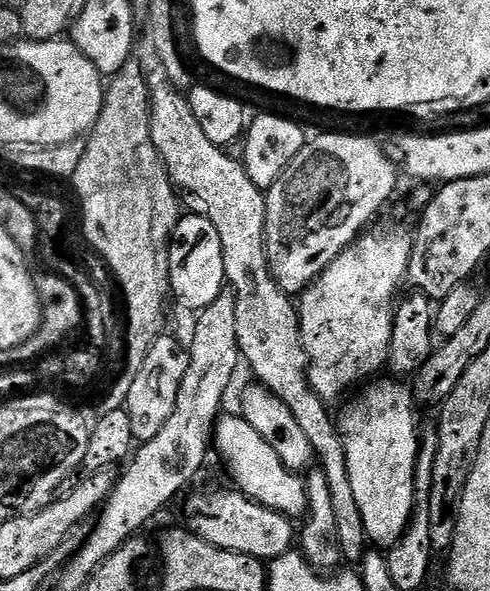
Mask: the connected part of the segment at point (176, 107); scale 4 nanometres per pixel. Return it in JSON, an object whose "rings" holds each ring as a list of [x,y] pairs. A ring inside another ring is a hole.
{"rings":[[[159,69],[148,75],[147,87],[151,90],[151,119],[149,132],[157,152],[161,156],[164,168],[171,177],[171,185],[192,194],[200,202],[202,213],[217,228],[221,236],[221,252],[225,252],[225,276],[227,286],[235,293],[235,307],[237,308],[237,344],[245,366],[255,373],[254,381],[260,386],[266,386],[289,408],[293,420],[301,424],[309,444],[313,444],[317,455],[318,465],[323,465],[322,481],[329,492],[329,504],[333,504],[333,517],[337,519],[337,540],[341,540],[343,562],[362,563],[365,547],[369,539],[365,532],[365,520],[361,516],[361,508],[357,508],[357,499],[353,496],[353,484],[349,484],[349,468],[345,460],[345,448],[340,435],[336,419],[330,414],[328,403],[315,393],[311,382],[307,379],[307,354],[303,351],[303,337],[299,331],[299,311],[292,295],[284,294],[275,283],[271,269],[267,263],[267,249],[265,248],[265,208],[267,199],[264,191],[249,180],[246,168],[238,157],[230,158],[228,151],[222,146],[213,144],[209,136],[201,129],[197,116],[193,116],[190,101],[179,90],[174,90],[172,79],[167,77],[166,71]]]}

